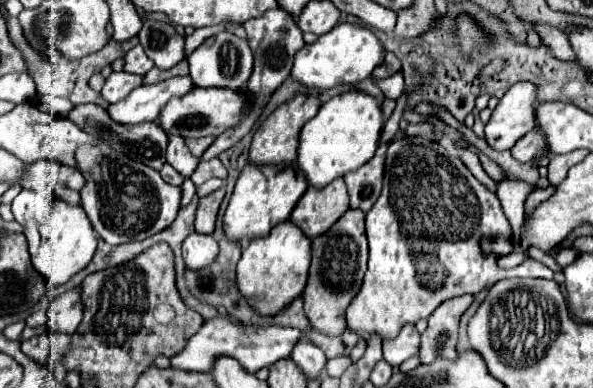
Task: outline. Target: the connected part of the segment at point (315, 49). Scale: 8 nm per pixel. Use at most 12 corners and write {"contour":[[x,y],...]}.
{"contour":[[339,23],[297,51],[291,79],[313,89],[371,77],[385,51]]}

